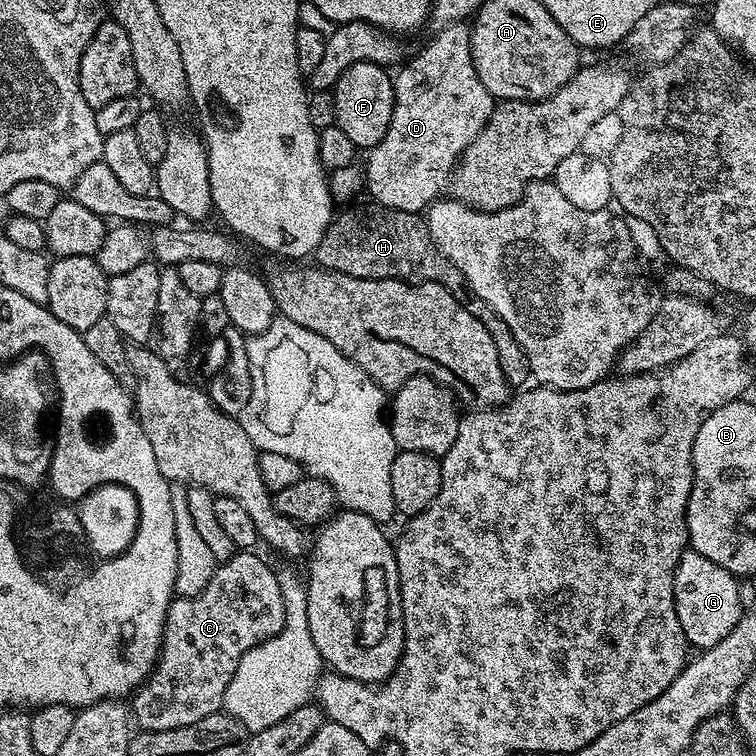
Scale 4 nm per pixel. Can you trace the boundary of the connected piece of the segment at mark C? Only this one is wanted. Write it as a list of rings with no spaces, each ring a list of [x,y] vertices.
[[[238,550],[231,558],[223,562],[217,563],[214,574],[210,578],[210,582],[206,582],[206,586],[196,596],[176,596],[172,601],[172,605],[168,607],[166,614],[166,622],[164,623],[164,633],[162,634],[162,642],[160,643],[160,653],[156,659],[156,665],[152,668],[152,673],[148,675],[147,680],[136,689],[130,700],[130,712],[134,717],[134,724],[137,729],[145,732],[157,732],[158,730],[178,730],[178,726],[190,726],[194,722],[202,722],[202,718],[206,718],[210,714],[221,711],[224,707],[224,695],[226,694],[226,686],[230,686],[230,678],[234,678],[234,670],[238,666],[238,662],[242,658],[242,654],[246,654],[246,650],[250,650],[254,646],[258,646],[262,642],[266,642],[270,638],[274,638],[281,630],[286,622],[286,606],[282,598],[282,590],[280,589],[279,575],[263,560],[257,553],[252,550]]]

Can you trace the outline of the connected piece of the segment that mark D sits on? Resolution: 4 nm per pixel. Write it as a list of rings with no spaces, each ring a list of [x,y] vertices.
[[[464,22],[439,29],[435,33],[436,37],[412,61],[409,59],[399,69],[400,73],[395,73],[392,82],[394,114],[390,118],[390,130],[386,130],[386,138],[382,138],[382,142],[375,144],[367,153],[368,165],[364,164],[362,168],[366,192],[372,195],[369,197],[375,203],[394,210],[423,213],[443,193],[440,191],[449,187],[460,155],[486,126],[494,101],[490,90],[482,86],[478,70],[474,70],[474,58],[470,54],[471,33],[471,27]]]

